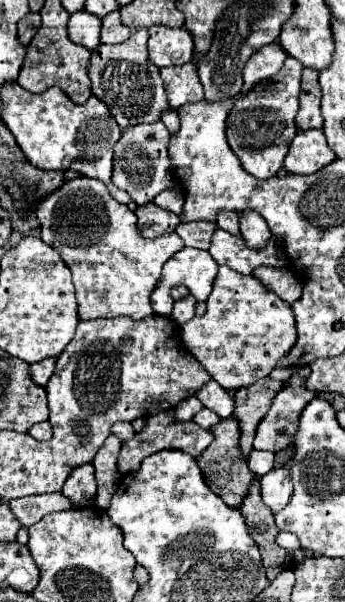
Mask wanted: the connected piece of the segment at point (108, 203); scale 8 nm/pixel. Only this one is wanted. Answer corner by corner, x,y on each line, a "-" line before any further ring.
88,177
66,181
36,207
36,217
42,227
42,241
52,245
72,271
82,321
120,315
140,321
154,313
150,293
164,263
184,247
176,233
158,239
140,237
136,215
118,203
102,181

